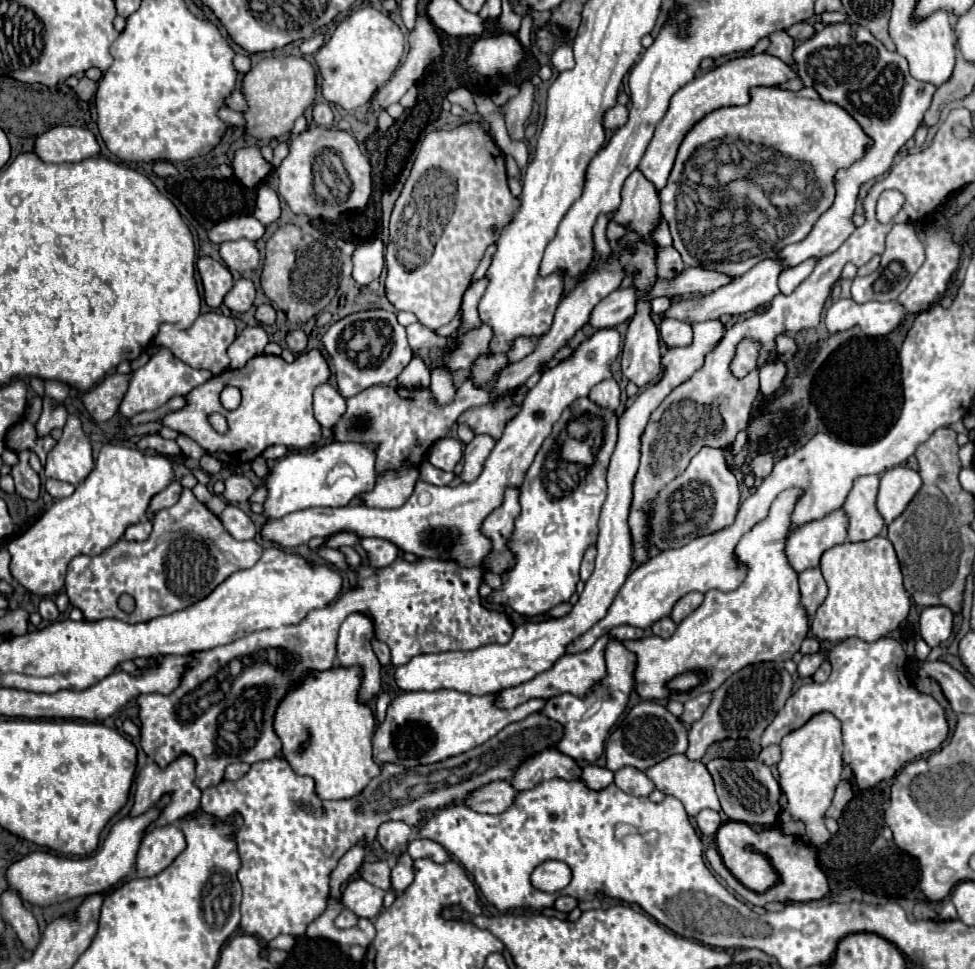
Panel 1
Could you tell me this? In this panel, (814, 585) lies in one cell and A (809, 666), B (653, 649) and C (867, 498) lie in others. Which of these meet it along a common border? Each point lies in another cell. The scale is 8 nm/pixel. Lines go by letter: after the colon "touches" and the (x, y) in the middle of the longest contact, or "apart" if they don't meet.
A: apart
B: touches (800, 595)
C: apart

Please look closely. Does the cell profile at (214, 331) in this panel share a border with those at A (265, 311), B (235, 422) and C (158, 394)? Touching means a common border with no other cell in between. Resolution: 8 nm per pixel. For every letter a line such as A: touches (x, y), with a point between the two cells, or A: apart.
A: apart
B: touches (221, 373)
C: touches (182, 360)

